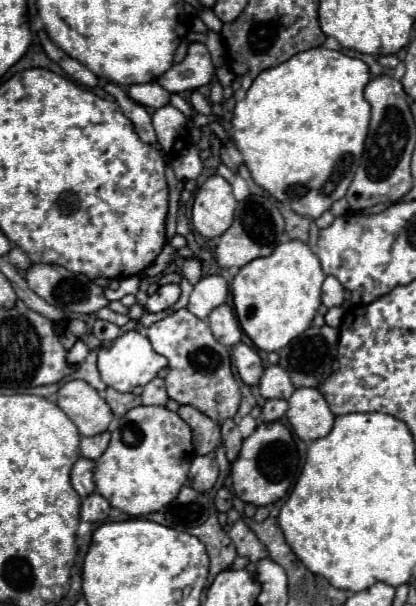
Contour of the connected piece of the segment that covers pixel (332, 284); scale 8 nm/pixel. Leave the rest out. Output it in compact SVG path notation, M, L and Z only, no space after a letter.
M326 277L322 285L322 303L326 307L336 307L342 305L344 299L346 299L346 289L340 285L340 281L336 281L336 277Z

